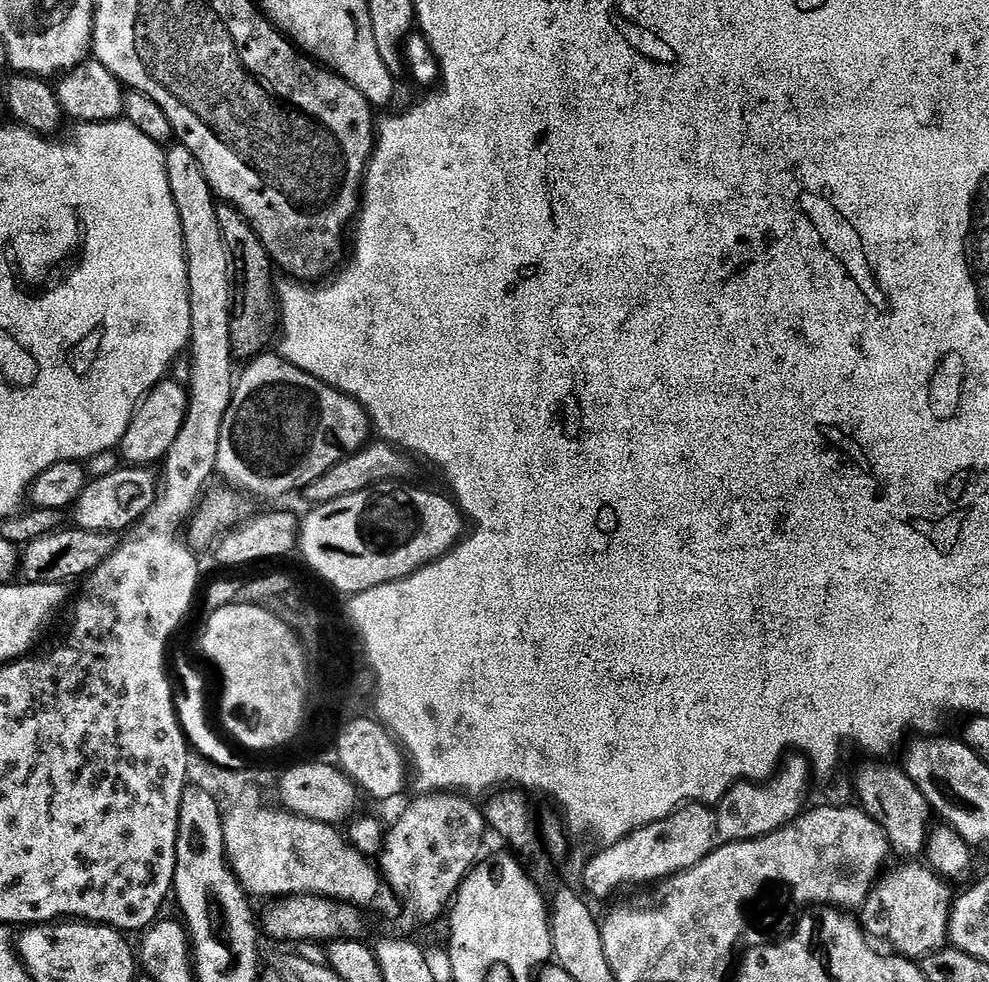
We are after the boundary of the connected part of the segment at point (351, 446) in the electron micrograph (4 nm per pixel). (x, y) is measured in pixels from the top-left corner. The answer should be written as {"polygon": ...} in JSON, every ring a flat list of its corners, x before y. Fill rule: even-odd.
{"polygon":[[259,354,249,359,243,365,245,368,241,372,239,369,235,377,232,397,222,418,222,430,218,434,215,475,221,476,225,485,249,497,265,496,272,500,275,496,299,493,349,453,357,452,367,445,370,423,367,413,351,397,304,373,279,354,266,355]]}

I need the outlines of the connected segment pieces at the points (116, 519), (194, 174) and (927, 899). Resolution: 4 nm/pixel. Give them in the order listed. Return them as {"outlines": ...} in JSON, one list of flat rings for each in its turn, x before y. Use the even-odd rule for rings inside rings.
{"outlines":[[[120,466,114,474,106,474,106,478,89,479,70,508,75,527,109,534,131,529,156,497,158,480,148,472,151,471,144,466]],[[173,143,165,151,164,169,170,184,170,194,174,198,174,206,178,206,178,218,182,222,184,257,188,263,190,310,193,314,220,314,230,303,230,273,226,246,222,246,222,230,219,228,218,218,215,217,217,203,214,201,213,190,206,182,198,158,194,158,194,154,190,154,184,144]],[[900,862,877,880,862,909,862,927,873,941,889,940,891,951,919,961,949,943,948,919,954,903,953,885,924,862]]]}

